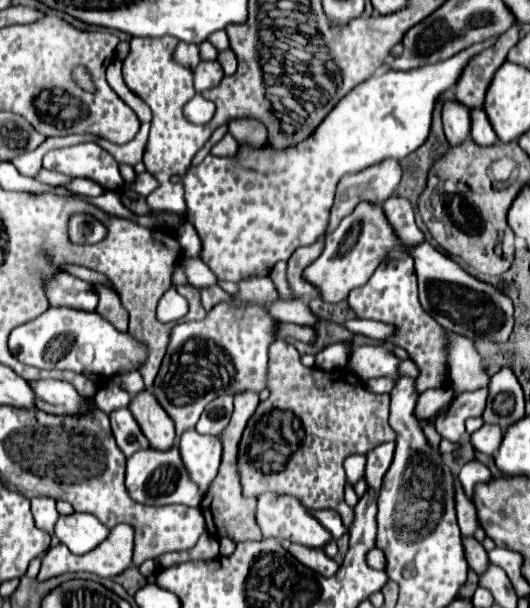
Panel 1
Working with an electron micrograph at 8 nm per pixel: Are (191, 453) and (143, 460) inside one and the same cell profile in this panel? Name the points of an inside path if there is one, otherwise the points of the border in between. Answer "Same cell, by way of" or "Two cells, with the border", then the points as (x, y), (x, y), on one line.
Two cells, with the border (178, 444), (179, 452), (182, 461), (184, 462), (185, 468), (188, 470), (189, 476), (197, 483), (197, 486), (200, 488), (200, 493), (202, 495)

